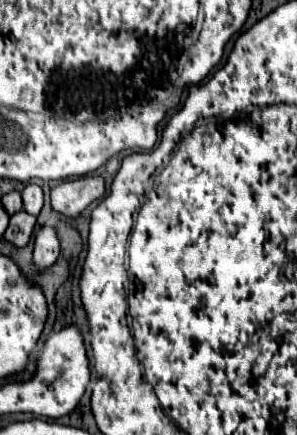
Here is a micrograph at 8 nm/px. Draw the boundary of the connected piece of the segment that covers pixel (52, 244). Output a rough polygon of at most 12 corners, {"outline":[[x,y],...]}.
{"outline":[[55,228],[35,236],[33,264],[39,272],[59,256]]}

